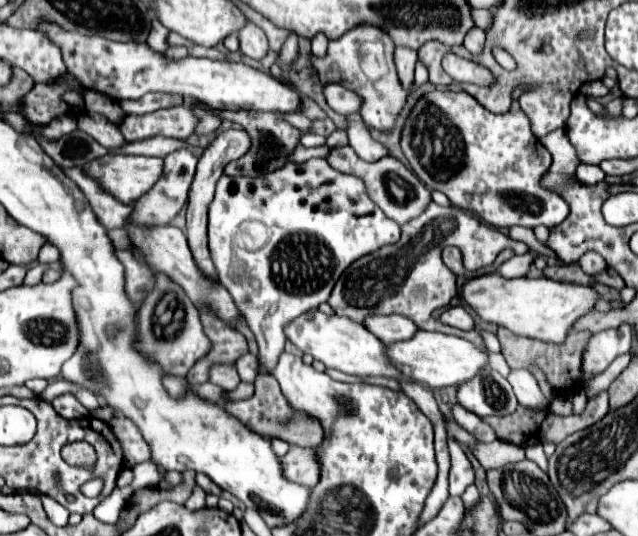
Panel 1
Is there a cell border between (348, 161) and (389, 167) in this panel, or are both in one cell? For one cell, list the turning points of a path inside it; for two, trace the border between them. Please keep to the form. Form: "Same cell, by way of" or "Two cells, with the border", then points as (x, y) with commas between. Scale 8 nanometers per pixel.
Same cell, by way of (353, 164)

